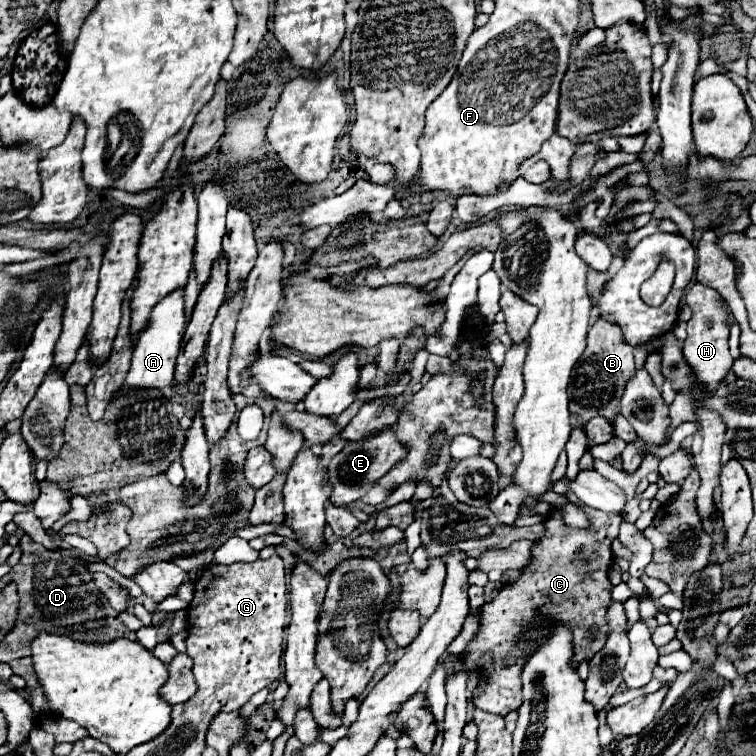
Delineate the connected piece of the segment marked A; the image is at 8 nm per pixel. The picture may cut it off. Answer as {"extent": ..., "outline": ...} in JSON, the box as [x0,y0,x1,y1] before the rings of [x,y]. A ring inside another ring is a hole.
{"extent":[121,290,185,394],"outline":[[[183,290],[171,292],[161,304],[157,304],[151,312],[151,320],[147,328],[139,334],[135,350],[133,350],[133,360],[131,360],[131,370],[121,386],[121,394],[127,394],[133,388],[165,388],[171,386],[173,374],[175,374],[175,358],[179,352],[181,344],[181,332],[185,328],[185,312],[183,312]]]}

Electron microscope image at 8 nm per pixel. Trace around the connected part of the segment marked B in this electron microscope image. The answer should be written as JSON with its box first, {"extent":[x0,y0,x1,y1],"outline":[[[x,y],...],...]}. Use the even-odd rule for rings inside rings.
{"extent":[569,318,635,428],"outline":[[[597,318],[587,336],[587,350],[583,354],[585,364],[577,364],[571,374],[569,384],[569,410],[577,416],[579,426],[583,428],[593,416],[603,416],[607,422],[619,414],[619,402],[623,396],[625,384],[635,376],[633,348],[621,340],[621,330],[617,324],[611,324],[603,318]]]}

